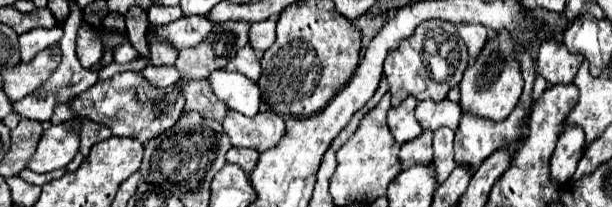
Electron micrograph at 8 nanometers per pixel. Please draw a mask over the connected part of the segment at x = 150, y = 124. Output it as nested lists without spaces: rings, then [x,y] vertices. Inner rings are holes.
[[[126,71],[114,75],[112,79],[98,81],[84,93],[76,95],[68,105],[76,115],[110,127],[118,137],[132,137],[140,143],[146,143],[152,137],[168,131],[178,121],[178,117],[182,115],[184,99],[180,95],[180,89],[156,89],[140,73]]]

